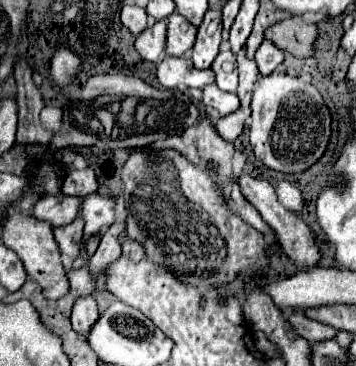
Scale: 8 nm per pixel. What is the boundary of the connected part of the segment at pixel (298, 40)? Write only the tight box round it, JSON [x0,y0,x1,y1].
[265,16,317,58]

